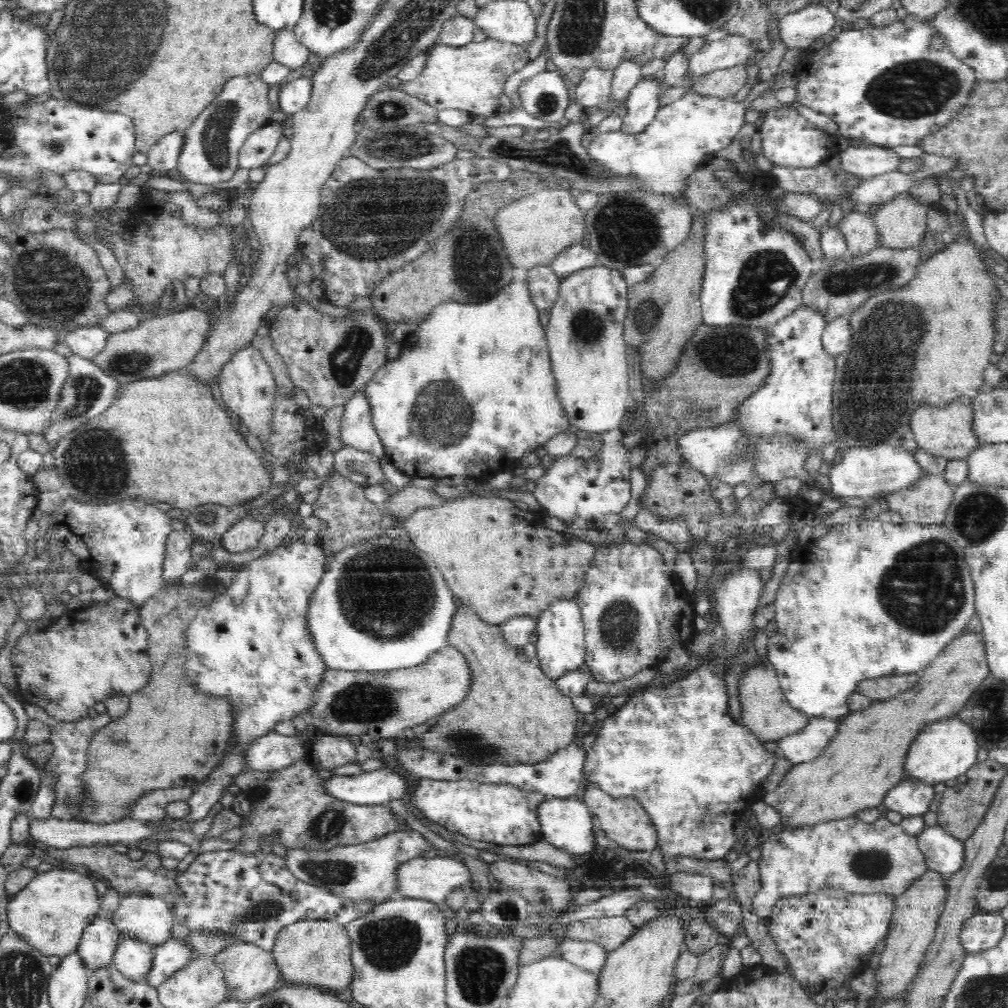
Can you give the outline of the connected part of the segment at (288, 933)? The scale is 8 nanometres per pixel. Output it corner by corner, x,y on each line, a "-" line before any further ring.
304,919
284,927
273,946
275,963
288,984
312,985
340,992
353,979
351,942
343,925
324,919

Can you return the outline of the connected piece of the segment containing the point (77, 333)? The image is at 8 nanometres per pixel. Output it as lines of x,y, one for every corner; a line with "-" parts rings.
94,324
76,328
76,330
64,336
61,342
68,346
74,355
90,359
104,350
109,335
104,328

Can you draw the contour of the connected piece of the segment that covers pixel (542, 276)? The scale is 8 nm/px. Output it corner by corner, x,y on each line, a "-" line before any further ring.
538,265
521,274
528,281
528,291
534,306
541,312
550,310
558,298
561,282
551,265

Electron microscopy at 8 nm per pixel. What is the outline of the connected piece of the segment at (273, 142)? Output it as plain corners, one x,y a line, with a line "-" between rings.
270,122
248,136
239,152
240,168
264,167
282,138
283,124

